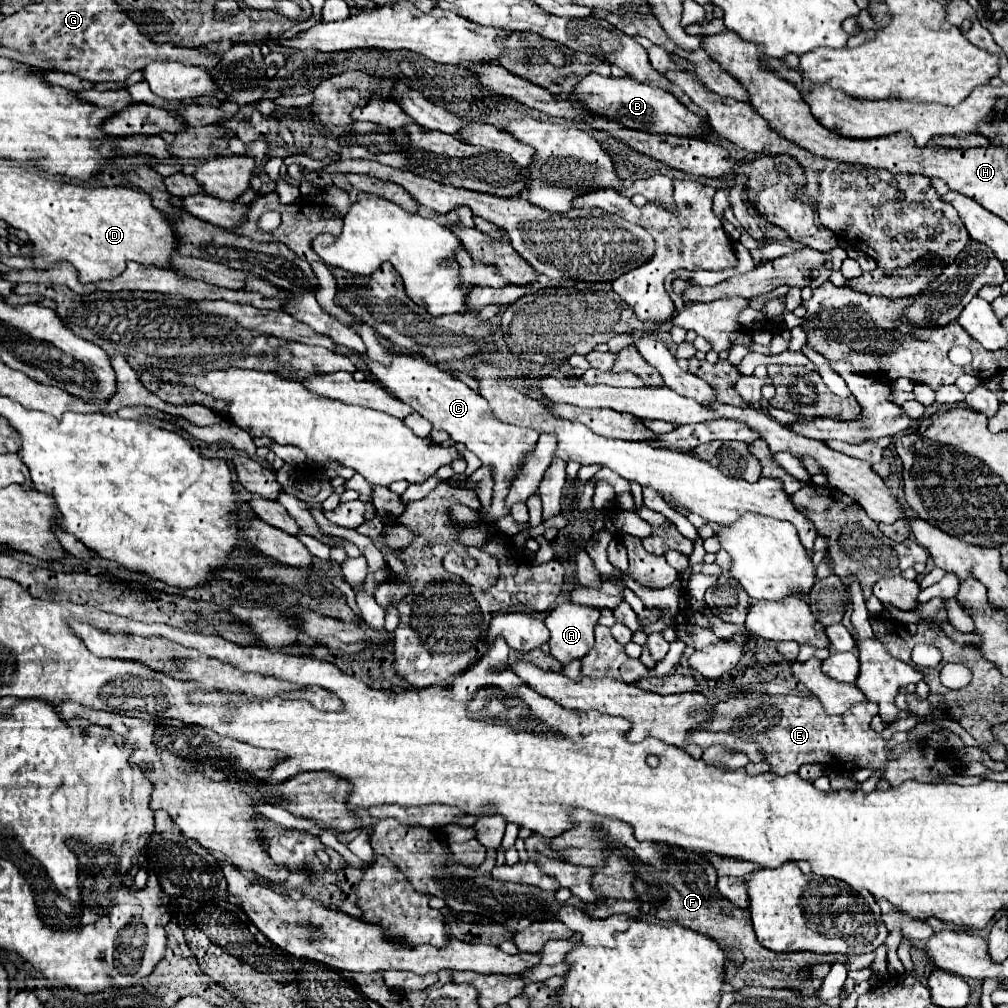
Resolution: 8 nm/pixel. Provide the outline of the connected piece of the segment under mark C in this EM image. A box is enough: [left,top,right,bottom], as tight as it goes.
[361,347,539,521]

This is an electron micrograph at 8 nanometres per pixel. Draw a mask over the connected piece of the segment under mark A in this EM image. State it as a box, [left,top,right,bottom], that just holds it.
[545,601,599,663]

